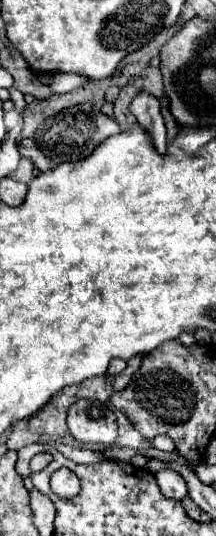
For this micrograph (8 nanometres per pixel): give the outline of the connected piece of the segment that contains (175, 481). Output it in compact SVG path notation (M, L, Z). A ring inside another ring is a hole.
M160 469L156 473L156 481L160 485L160 491L170 499L180 499L182 501L188 495L186 481L182 479L182 475L178 475L172 469Z

